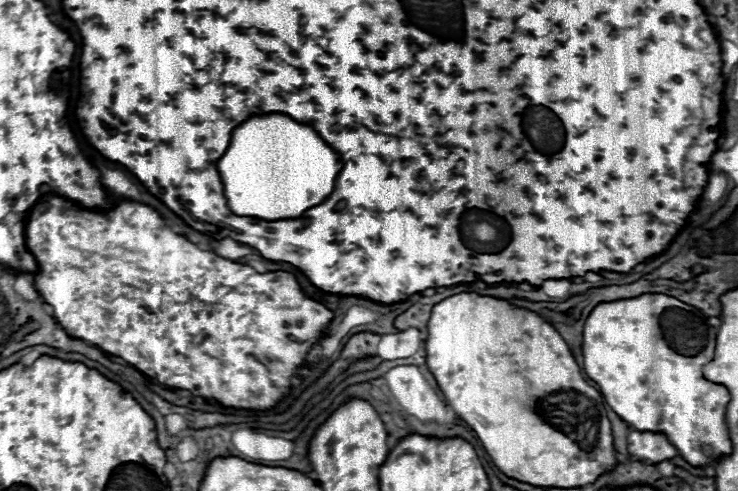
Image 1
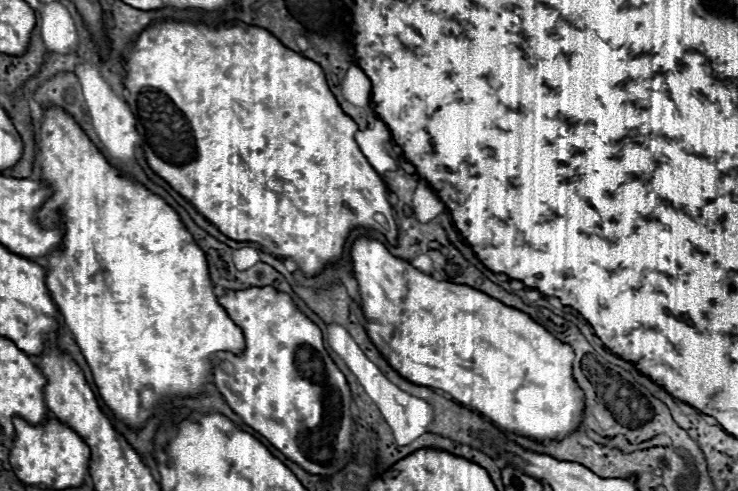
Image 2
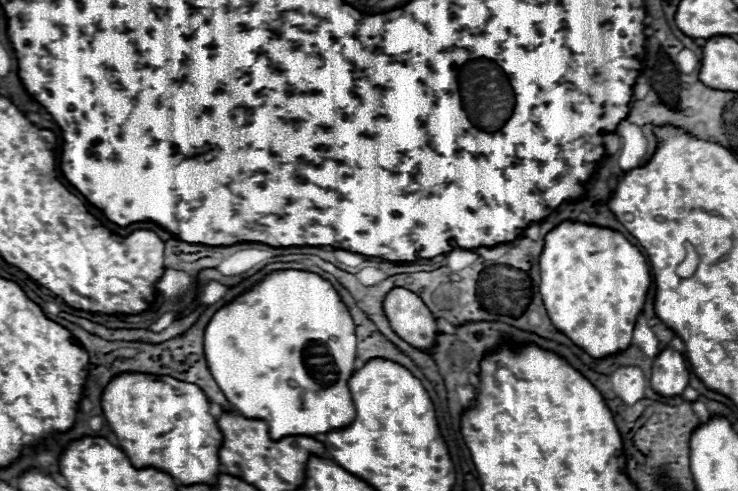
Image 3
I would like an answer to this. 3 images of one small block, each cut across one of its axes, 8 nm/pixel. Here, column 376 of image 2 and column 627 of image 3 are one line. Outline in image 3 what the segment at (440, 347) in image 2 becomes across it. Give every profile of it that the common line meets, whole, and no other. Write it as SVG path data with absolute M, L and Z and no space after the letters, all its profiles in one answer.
M562 222L544 238L544 252L540 256L540 294L544 308L552 324L592 358L618 354L632 344L632 332L650 286L652 276L644 256L620 232L580 222Z

